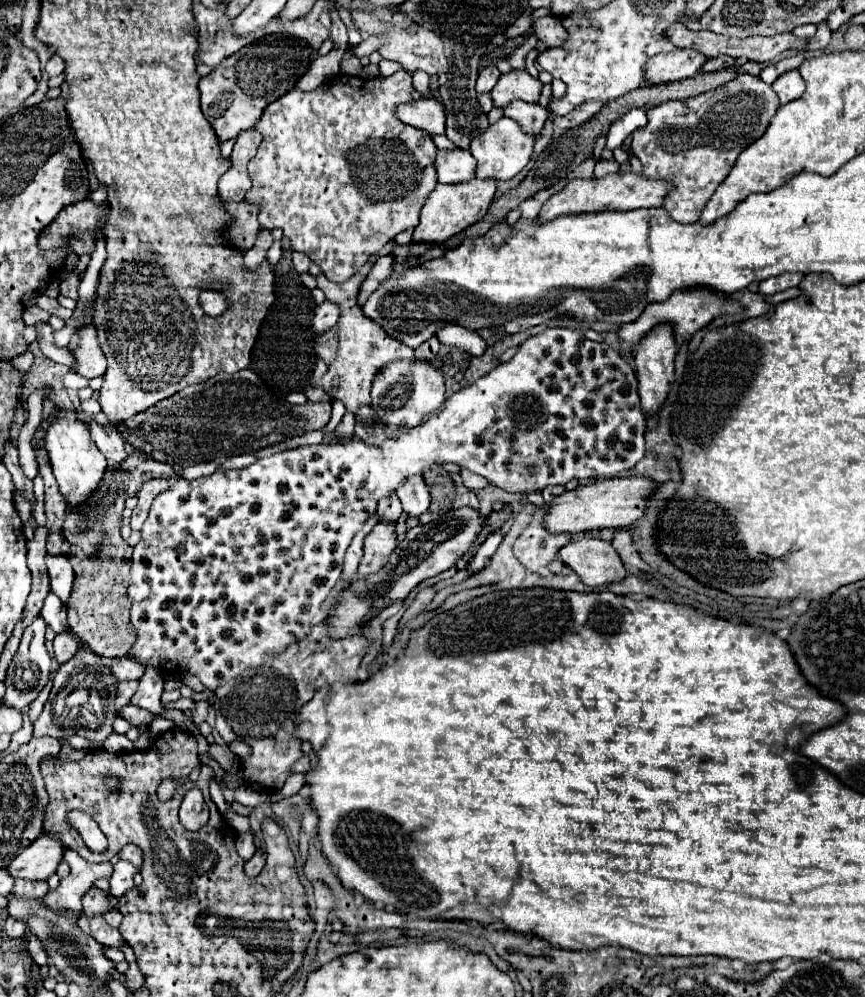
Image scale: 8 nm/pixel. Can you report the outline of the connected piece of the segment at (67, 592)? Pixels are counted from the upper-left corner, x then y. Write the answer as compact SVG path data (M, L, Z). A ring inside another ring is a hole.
M47 556L47 568L49 568L49 578L51 578L51 592L55 592L63 604L71 596L71 586L75 582L75 572L67 556Z

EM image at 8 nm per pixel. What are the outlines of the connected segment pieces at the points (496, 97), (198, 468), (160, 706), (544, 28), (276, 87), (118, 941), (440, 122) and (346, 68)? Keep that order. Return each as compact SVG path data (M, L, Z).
M511 70L509 74L503 74L499 82L495 84L495 90L491 90L491 98L495 108L507 108L511 100L523 100L523 102L539 102L541 98L541 82L533 78L525 70Z
M202 462L193 464L189 468L183 468L181 476L183 478L199 478L201 476L208 476L217 470L217 465L214 462Z
M147 668L147 672L141 678L139 690L133 696L133 704L151 710L153 714L163 714L166 711L165 704L161 702L161 692L163 692L163 678L161 674L153 672L151 668Z
M545 16L545 18L535 20L533 30L535 30L537 38L549 48L561 46L567 40L567 30L561 26L559 18L555 18L555 16Z
M279 32L269 34L253 46L247 46L237 54L225 58L211 74L203 76L199 80L201 112L215 130L219 144L237 138L237 134L243 130L253 128L263 108L289 92L299 76L305 72L305 68L309 68L311 60L311 48L303 40Z
M81 916L79 918L79 926L85 934L91 934L97 942L109 946L109 948L115 948L115 950L121 950L123 946L127 946L127 942L123 942L123 936L119 934L117 928L111 928L103 916L95 916L95 918L87 918L87 916Z
M421 98L415 102L407 102L397 110L399 120L421 128L429 134L445 134L445 110L443 104L435 98Z
M349 46L345 52L345 58L341 60L341 72L349 74L349 76L357 76L361 72L361 68L363 66L361 66L359 58L353 54L353 46Z

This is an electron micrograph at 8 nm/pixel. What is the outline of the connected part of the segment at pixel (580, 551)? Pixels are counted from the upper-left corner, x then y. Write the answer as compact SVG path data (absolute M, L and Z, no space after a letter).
M593 534L571 540L559 550L561 560L579 574L583 584L597 588L617 584L627 576L627 570L613 546Z

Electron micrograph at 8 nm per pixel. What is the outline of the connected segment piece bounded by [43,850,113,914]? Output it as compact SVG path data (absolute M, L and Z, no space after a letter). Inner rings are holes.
M75 850L65 852L65 862L71 868L69 878L61 880L57 890L47 892L43 902L49 908L53 908L55 912L73 910L73 912L81 914L81 898L83 898L83 894L93 886L95 880L109 878L111 870L113 870L113 864L111 862L99 862L99 864L87 862Z

